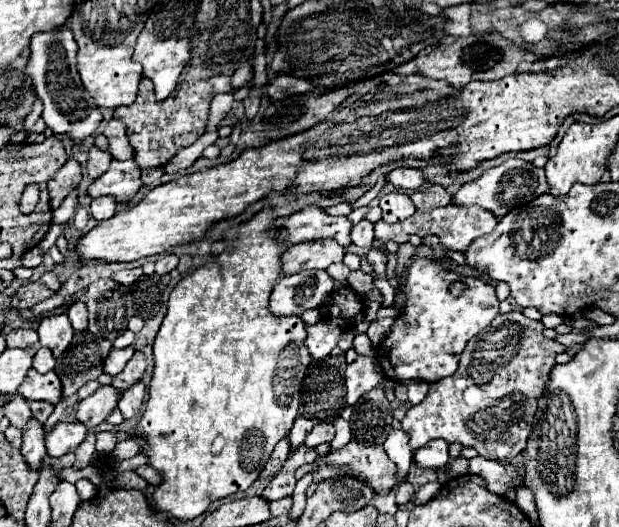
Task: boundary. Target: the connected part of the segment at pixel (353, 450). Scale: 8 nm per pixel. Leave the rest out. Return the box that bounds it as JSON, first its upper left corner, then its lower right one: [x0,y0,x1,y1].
[328,441,398,493]

